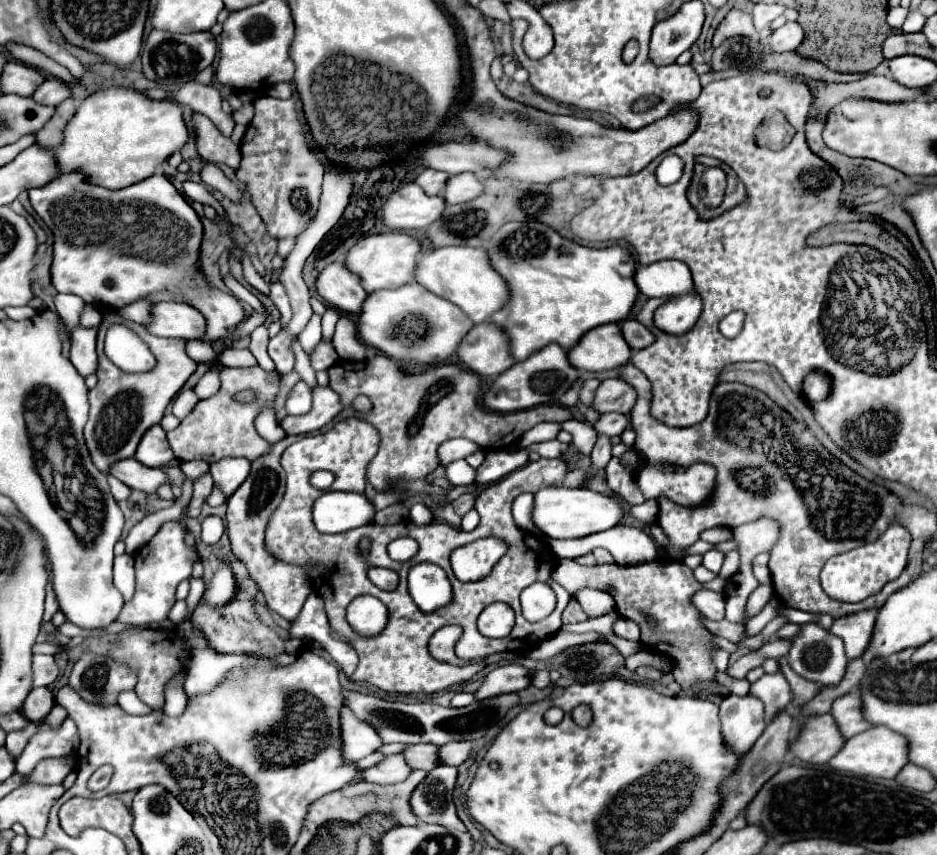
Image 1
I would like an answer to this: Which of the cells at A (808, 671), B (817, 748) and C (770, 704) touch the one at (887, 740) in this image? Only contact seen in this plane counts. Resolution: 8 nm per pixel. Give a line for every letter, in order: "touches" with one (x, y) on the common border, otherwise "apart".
A: apart
B: touches (838, 751)
C: apart

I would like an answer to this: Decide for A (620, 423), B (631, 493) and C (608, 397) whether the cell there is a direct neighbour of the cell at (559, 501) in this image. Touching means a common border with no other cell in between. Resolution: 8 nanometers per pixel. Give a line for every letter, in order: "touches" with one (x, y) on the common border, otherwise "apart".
A: apart
B: touches (615, 496)
C: apart

